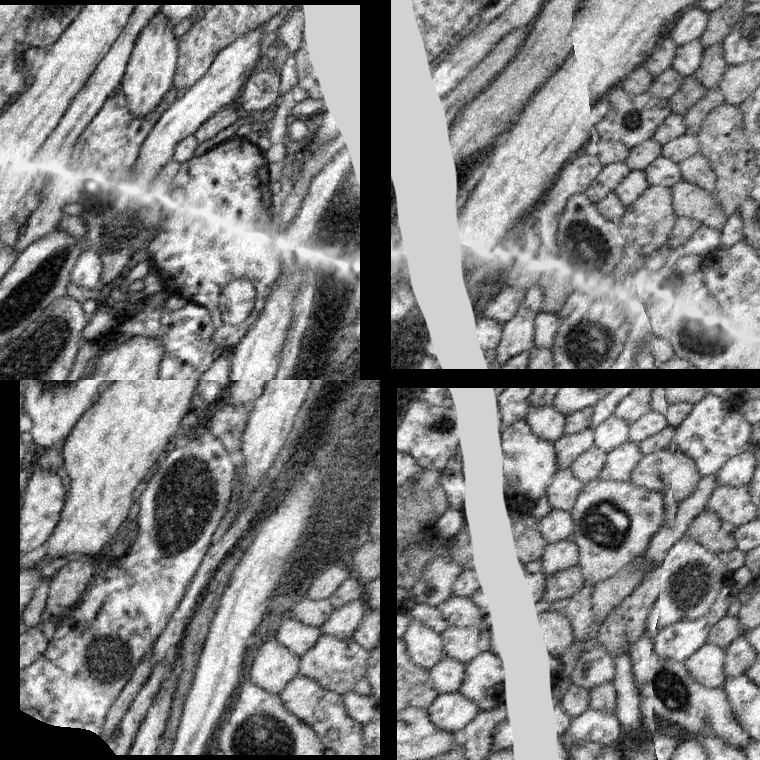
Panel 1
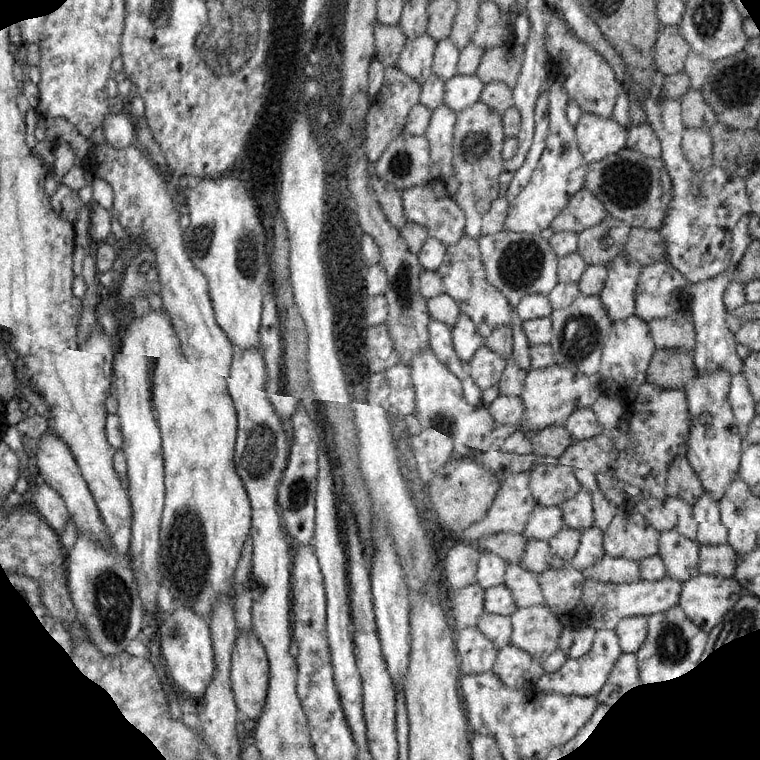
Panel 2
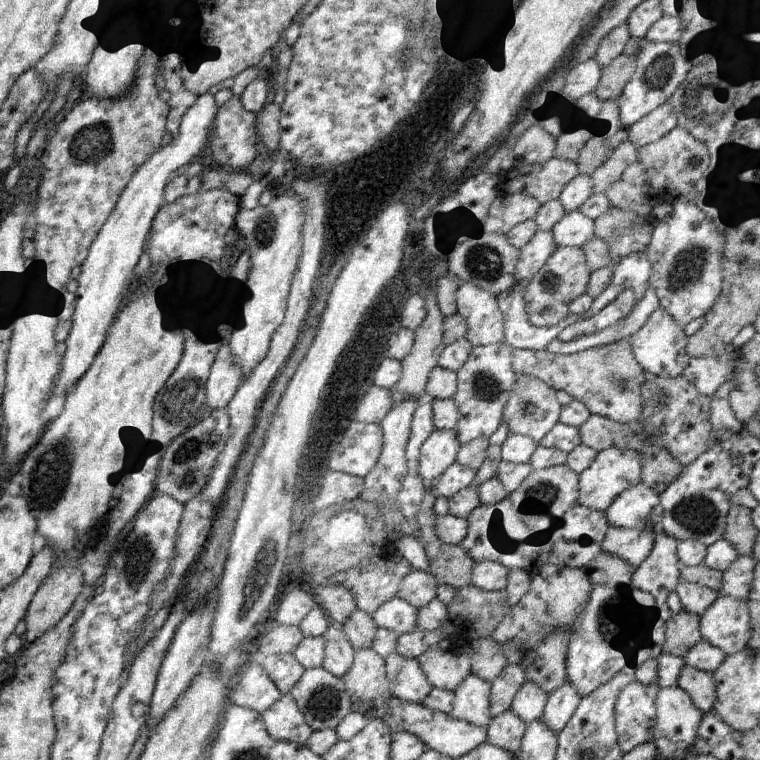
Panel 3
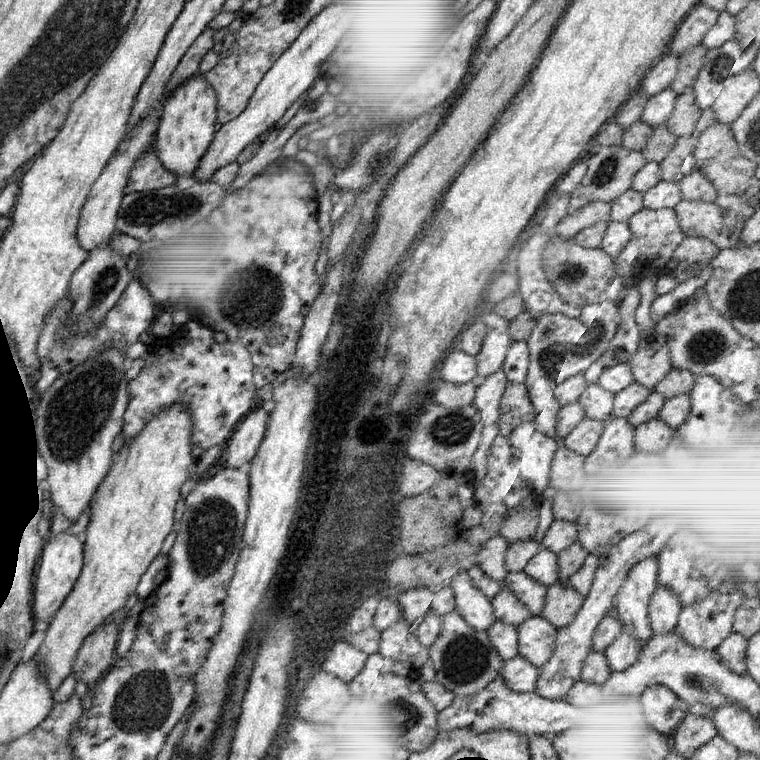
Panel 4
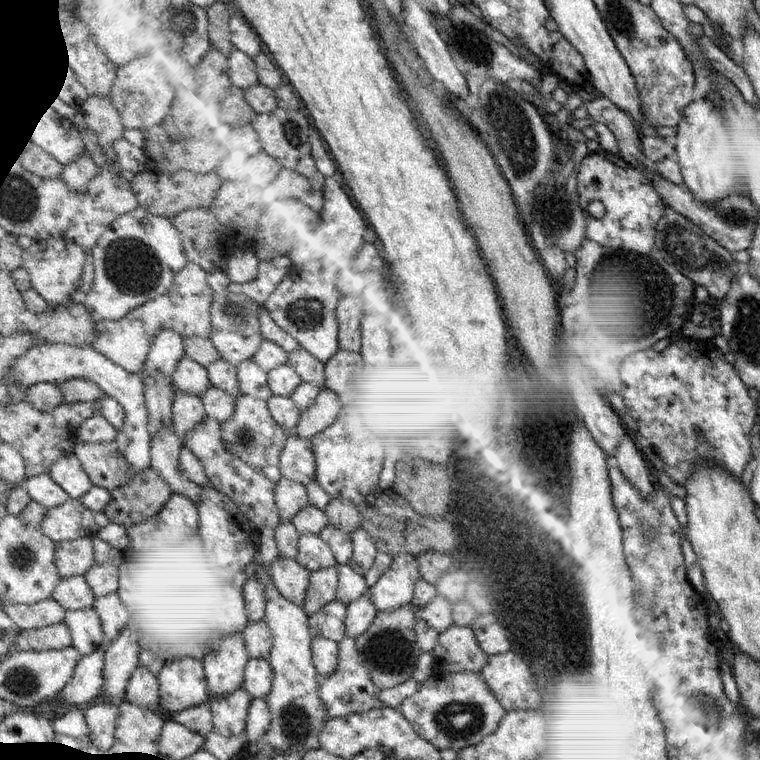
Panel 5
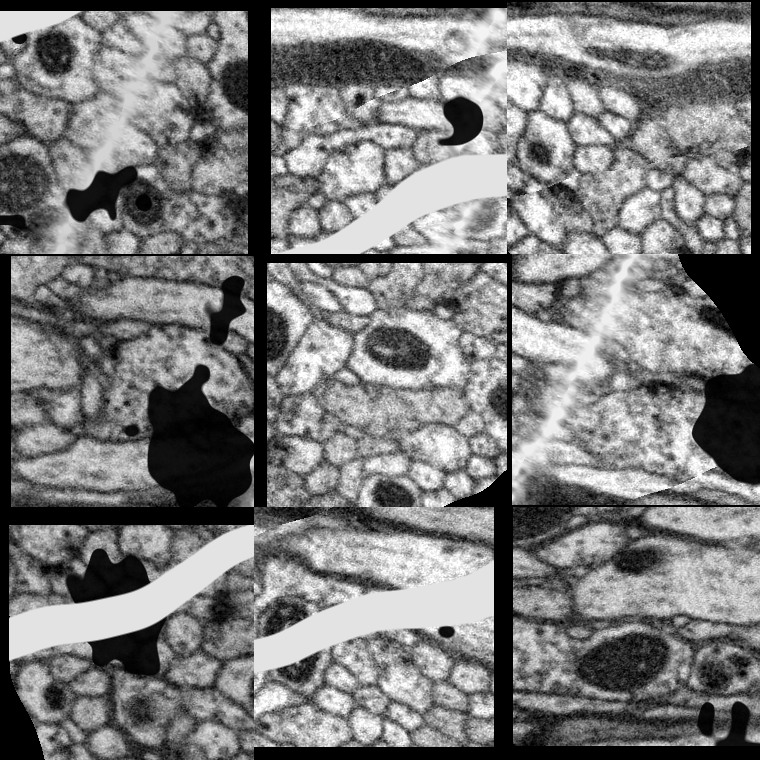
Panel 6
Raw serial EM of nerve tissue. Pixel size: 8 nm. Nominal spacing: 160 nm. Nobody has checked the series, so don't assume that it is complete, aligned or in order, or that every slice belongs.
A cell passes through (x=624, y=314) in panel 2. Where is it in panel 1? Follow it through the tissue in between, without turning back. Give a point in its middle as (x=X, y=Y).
(x=715, y=433)

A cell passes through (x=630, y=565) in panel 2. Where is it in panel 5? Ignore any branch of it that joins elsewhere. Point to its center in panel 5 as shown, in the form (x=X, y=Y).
(x=394, y=589)

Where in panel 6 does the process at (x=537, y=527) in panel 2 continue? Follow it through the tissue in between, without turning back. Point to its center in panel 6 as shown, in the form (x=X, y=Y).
(x=688, y=202)

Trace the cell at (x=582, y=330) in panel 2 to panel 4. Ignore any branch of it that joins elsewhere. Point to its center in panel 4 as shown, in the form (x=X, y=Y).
(x=652, y=438)

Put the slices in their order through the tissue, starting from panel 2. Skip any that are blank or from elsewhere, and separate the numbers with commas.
2, 3, 6, 1, 4, 5

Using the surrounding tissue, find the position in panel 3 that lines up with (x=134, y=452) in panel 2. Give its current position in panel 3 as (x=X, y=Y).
(x=73, y=333)

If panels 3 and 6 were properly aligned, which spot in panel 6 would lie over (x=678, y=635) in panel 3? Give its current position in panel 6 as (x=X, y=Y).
(x=22, y=244)

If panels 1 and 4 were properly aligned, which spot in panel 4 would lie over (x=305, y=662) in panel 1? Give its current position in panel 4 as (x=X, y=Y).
(x=354, y=684)

